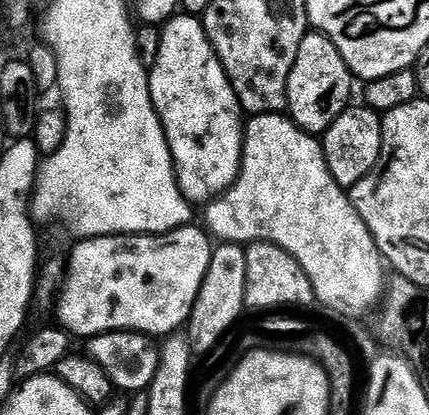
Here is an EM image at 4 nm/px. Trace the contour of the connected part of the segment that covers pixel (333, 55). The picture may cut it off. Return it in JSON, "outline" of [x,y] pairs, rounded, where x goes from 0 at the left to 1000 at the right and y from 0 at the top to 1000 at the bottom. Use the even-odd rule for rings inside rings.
{"outline":[[[720,75],[695,111],[695,135],[671,190],[669,277],[706,318],[753,323],[797,277],[821,231],[821,171],[807,159],[797,130],[765,87]]]}

